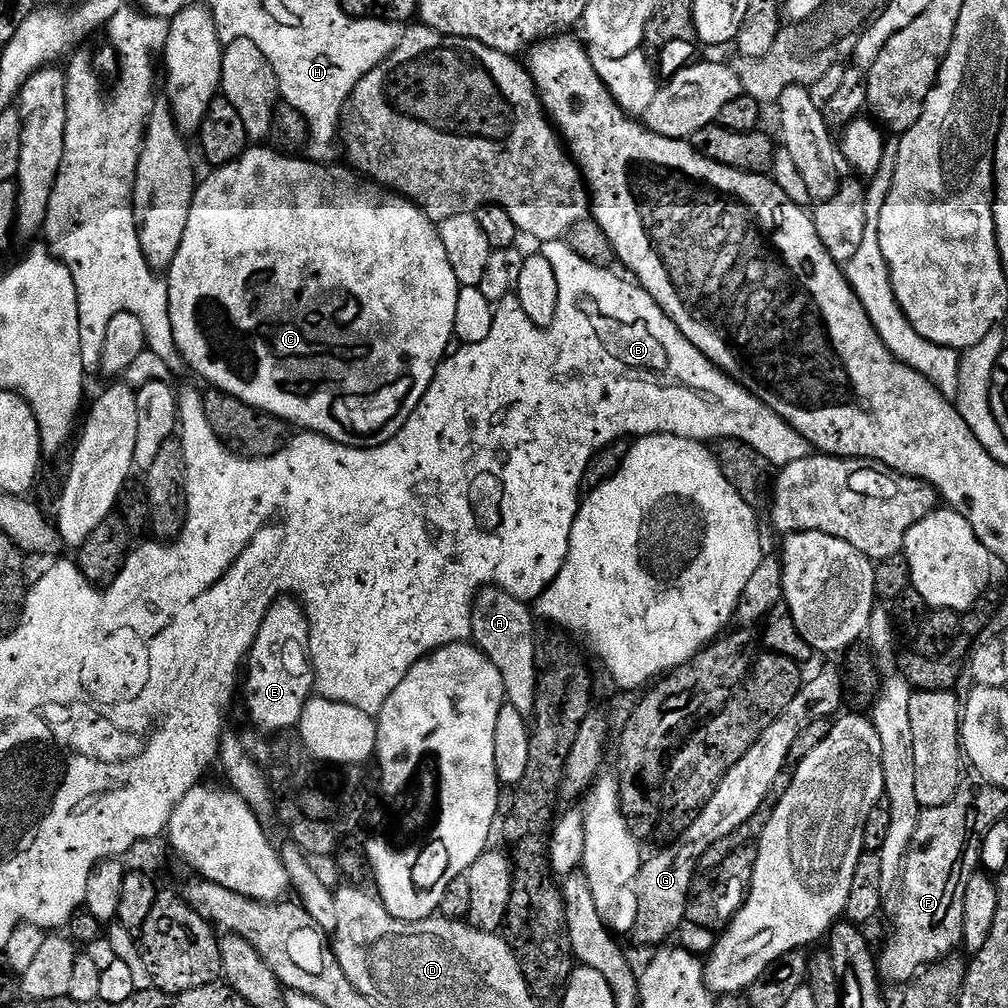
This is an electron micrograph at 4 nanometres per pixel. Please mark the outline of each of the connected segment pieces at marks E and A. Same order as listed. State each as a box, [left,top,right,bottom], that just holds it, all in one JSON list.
[[246,598,316,734],[472,586,536,718]]

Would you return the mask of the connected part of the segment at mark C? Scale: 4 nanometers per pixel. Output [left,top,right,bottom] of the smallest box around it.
[166,146,461,448]

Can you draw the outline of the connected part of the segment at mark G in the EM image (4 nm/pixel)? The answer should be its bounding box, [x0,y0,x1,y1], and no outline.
[630,668,846,946]

